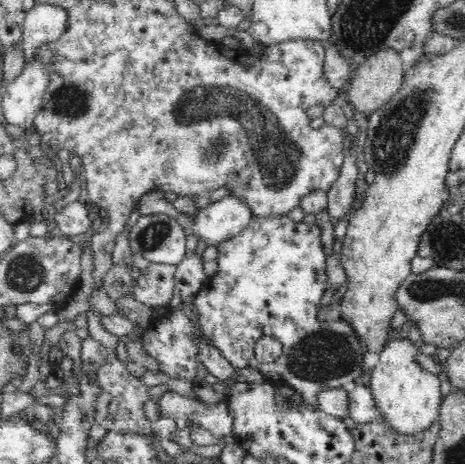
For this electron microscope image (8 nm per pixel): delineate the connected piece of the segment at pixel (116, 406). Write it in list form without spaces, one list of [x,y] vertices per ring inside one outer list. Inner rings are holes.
[[[90,309],[87,312],[87,328],[89,335],[97,339],[106,349],[107,358],[102,365],[102,369],[98,373],[98,384],[103,388],[103,393],[98,397],[98,405],[96,405],[96,420],[98,424],[106,428],[108,431],[118,431],[124,435],[153,435],[152,423],[146,417],[146,403],[151,401],[152,393],[150,393],[150,385],[146,385],[140,377],[132,375],[128,371],[127,361],[122,355],[122,342],[120,336],[106,330],[102,327],[101,317],[99,314]]]

